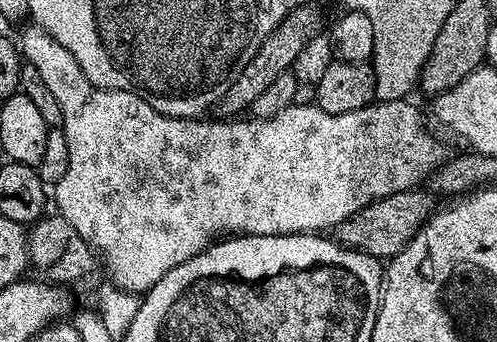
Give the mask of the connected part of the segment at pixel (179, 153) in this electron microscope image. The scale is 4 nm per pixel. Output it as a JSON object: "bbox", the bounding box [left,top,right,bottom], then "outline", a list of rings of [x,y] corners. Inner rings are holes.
{"bbox":[17,24,444,295],"outline":[[[27,24],[23,35],[18,35],[17,45],[25,59],[26,65],[37,68],[41,80],[53,92],[57,104],[61,104],[61,116],[63,117],[62,130],[65,132],[65,144],[69,144],[69,168],[65,176],[53,188],[53,202],[59,205],[58,217],[69,220],[73,228],[88,242],[96,255],[107,265],[107,274],[112,283],[123,290],[132,290],[134,294],[142,295],[152,290],[177,264],[185,264],[193,256],[206,250],[216,240],[224,236],[238,236],[241,234],[309,234],[312,232],[331,232],[337,224],[341,224],[349,216],[353,216],[361,208],[377,198],[393,196],[397,192],[416,189],[420,184],[426,183],[440,163],[444,161],[443,146],[431,136],[430,132],[423,127],[423,118],[415,106],[410,106],[410,101],[380,102],[378,100],[365,108],[357,108],[357,112],[325,112],[317,104],[298,105],[292,104],[277,116],[272,118],[251,118],[247,122],[243,120],[212,120],[202,122],[202,117],[174,118],[168,114],[157,112],[141,96],[137,96],[128,90],[103,90],[99,86],[93,86],[81,72],[81,64],[73,60],[73,56],[57,40],[39,26]]]}

